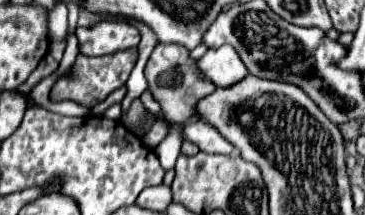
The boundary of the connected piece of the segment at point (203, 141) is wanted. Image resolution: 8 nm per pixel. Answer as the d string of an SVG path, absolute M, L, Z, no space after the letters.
M203 121L187 123L187 141L193 141L205 153L225 153L225 155L229 155L235 149L215 127L211 127Z

